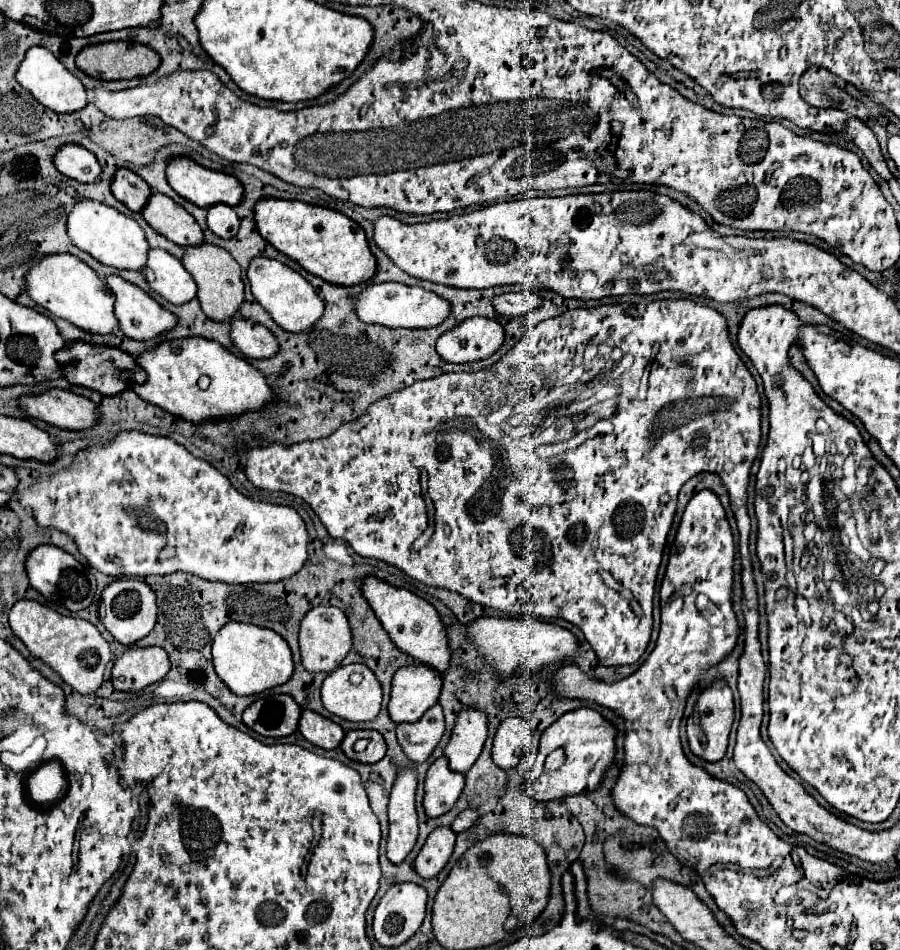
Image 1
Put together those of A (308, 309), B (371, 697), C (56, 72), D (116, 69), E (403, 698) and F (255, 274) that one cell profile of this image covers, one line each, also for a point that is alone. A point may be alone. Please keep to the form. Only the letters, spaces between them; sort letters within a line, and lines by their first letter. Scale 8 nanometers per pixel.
A F
B
C
D
E

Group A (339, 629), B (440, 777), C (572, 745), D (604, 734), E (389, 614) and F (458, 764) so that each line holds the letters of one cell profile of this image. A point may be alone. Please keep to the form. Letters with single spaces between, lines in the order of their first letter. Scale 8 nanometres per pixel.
A
B
C D
E
F

